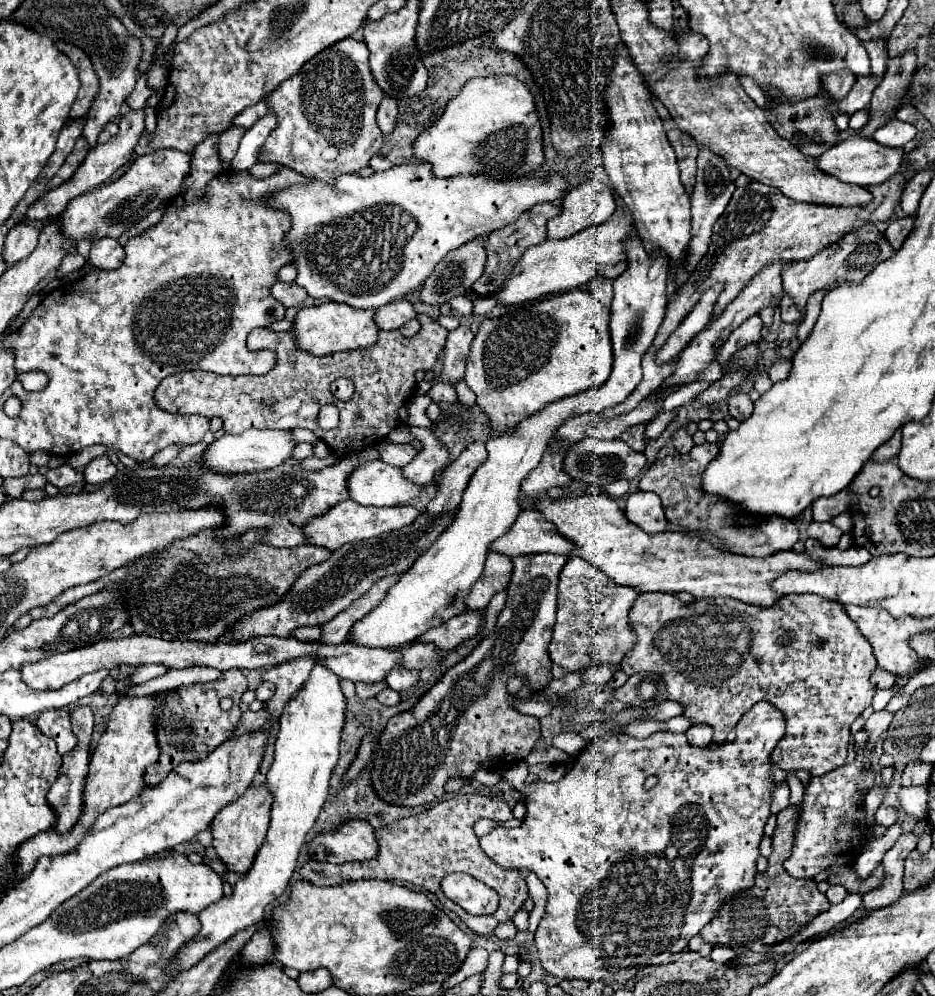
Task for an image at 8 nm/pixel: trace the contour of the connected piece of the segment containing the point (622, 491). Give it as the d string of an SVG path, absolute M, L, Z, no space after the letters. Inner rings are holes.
M619 479L613 481L612 483L607 484L604 487L604 492L613 497L622 497L624 496L629 489L629 482L625 479ZM620 484L620 487L619 487Z

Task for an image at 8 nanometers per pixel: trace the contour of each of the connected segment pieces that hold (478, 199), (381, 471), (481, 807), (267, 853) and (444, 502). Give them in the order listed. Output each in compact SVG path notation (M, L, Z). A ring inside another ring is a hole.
M418 163L396 165L368 179L342 175L332 187L312 179L310 185L294 185L280 191L268 199L268 205L292 215L292 229L286 235L286 241L298 269L296 283L304 287L310 297L346 303L354 309L378 309L420 287L448 251L462 247L474 237L482 237L514 223L536 203L558 201L568 187L570 183L566 175L522 177L510 181L494 179L490 175L458 175L440 179L434 177L428 163Z
M384 461L362 463L362 467L354 469L354 475L348 479L350 499L360 505L374 507L392 507L402 505L408 499L420 495L422 487L412 481L402 479L402 471L398 467L386 465Z
M454 795L448 801L440 801L434 807L400 819L396 823L390 823L386 827L376 829L376 841L378 841L378 855L370 861L352 861L342 865L332 863L318 863L318 861L306 861L298 873L302 879L314 883L314 885L342 885L346 881L358 881L358 879L382 879L382 881L406 881L416 887L422 887L438 897L438 901L444 905L444 909L454 911L474 933L478 935L492 935L494 927L500 921L512 921L514 913L520 909L520 905L528 899L528 887L526 881L518 871L508 871L492 863L486 853L478 847L478 837L474 835L472 825L476 819L494 819L494 821L508 821L512 819L512 809L506 801L486 797L486 795ZM462 871L472 875L474 879L486 883L500 895L500 907L490 917L472 917L464 909L460 909L456 903L446 899L446 895L440 889L440 881L444 875Z
M314 665L310 679L286 703L280 717L276 755L268 771L268 789L274 795L274 803L266 839L258 849L250 871L234 883L232 895L224 895L218 903L212 903L198 913L202 925L200 933L184 943L180 953L170 959L164 969L168 975L176 977L178 973L188 971L198 963L198 959L202 959L202 955L208 955L238 931L260 923L264 919L264 907L286 891L298 863L300 847L304 845L306 835L318 819L318 813L328 797L330 775L338 761L338 743L344 721L346 697L340 691L340 677L322 665Z
M484 443L468 445L460 453L460 457L444 469L438 493L426 505L424 511L430 511L430 515L444 515L444 513L450 513L450 511L458 509L462 493L464 493L470 477L474 475L474 471L484 461L486 461L486 447L484 447Z

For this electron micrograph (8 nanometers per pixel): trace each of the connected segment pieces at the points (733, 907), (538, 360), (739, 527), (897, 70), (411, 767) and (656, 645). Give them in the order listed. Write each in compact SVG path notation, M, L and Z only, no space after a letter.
M800 805L798 807L790 807L782 813L778 813L778 829L776 829L776 835L772 837L772 855L768 859L770 867L766 873L758 873L756 877L756 883L750 891L744 891L736 897L732 897L726 907L722 907L718 911L718 917L714 917L706 927L704 931L700 933L708 943L728 943L732 949L750 949L750 951L768 951L768 947L776 945L776 943L782 943L790 937L794 937L804 925L808 925L816 915L828 911L830 903L826 899L824 893L818 891L816 883L812 879L794 879L790 877L786 871L784 871L783 863L788 859L792 853L792 847L794 847L794 827L798 825L798 815L800 815Z
M580 289L520 305L516 307L516 313L514 309L510 309L500 317L484 319L470 345L464 381L476 393L478 405L488 415L488 433L496 437L528 415L538 413L552 401L602 385L612 371L612 341L608 321L610 311L606 307L600 307L594 297L590 299L588 291Z
M702 443L692 447L686 455L668 455L664 459L658 459L650 469L644 473L644 477L638 483L640 491L654 491L662 507L666 511L666 519L676 525L684 525L688 529L704 531L706 535L714 535L720 539L722 547L734 553L744 553L752 557L766 557L778 551L790 551L794 543L798 541L798 529L792 521L772 517L768 521L750 519L750 515L744 515L738 511L732 503L726 503L722 499L716 499L714 495L706 495L700 489L700 479L706 469L706 465L718 455L716 443Z
M906 51L906 55L902 55L902 57L894 57L888 61L888 69L884 73L884 79L872 95L870 121L860 131L864 137L872 137L872 133L882 125L880 119L884 119L884 123L886 123L888 119L894 117L896 107L898 107L896 103L900 101L902 93L910 85L914 71L916 71L916 55L910 51Z
M554 553L514 557L508 599L494 631L466 659L450 667L416 707L388 721L370 765L372 787L382 801L410 807L432 803L444 797L448 779L470 779L478 769L502 771L534 749L540 723L508 705L506 685L514 675L528 677L530 689L548 687L552 681L552 661L546 651L556 621L558 575L566 559Z
M640 593L638 599L634 601L634 607L630 609L630 625L634 627L634 633L638 635L634 647L626 653L626 659L622 659L622 671L626 675L634 675L640 671L646 673L656 673L662 677L668 689L668 697L672 701L678 701L684 705L684 715L692 723L706 723L714 727L714 743L722 745L726 741L726 735L736 727L738 719L758 701L768 701L774 707L778 707L784 713L786 719L786 733L782 741L778 741L776 749L772 751L772 763L778 765L780 769L808 769L812 775L820 777L826 775L832 769L838 769L846 763L848 755L848 743L850 743L850 725L852 721L872 705L872 697L876 693L876 687L870 683L870 675L876 669L876 659L872 655L870 643L860 635L856 623L846 615L844 607L838 603L830 603L828 599L822 599L818 595L786 595L786 599L778 601L774 607L756 607L748 603L740 603L738 599L728 599L728 597L718 597L718 599L696 599L692 603L682 603L676 595L672 593Z

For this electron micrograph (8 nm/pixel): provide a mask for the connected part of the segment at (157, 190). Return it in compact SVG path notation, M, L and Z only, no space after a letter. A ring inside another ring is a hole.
M160 149L152 155L138 157L118 181L98 187L90 193L84 193L66 207L66 211L62 213L64 235L72 237L74 241L80 241L86 237L88 239L102 239L102 237L118 239L136 221L140 221L150 211L158 209L160 203L178 195L184 179L190 173L190 157L192 153L182 153L182 151L172 151L172 149ZM144 193L146 193L146 199L140 199Z

